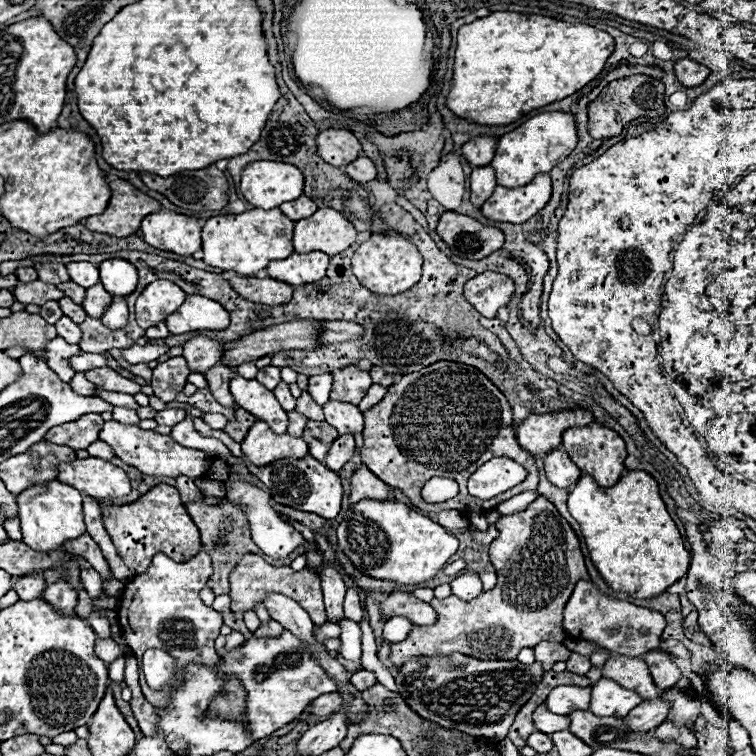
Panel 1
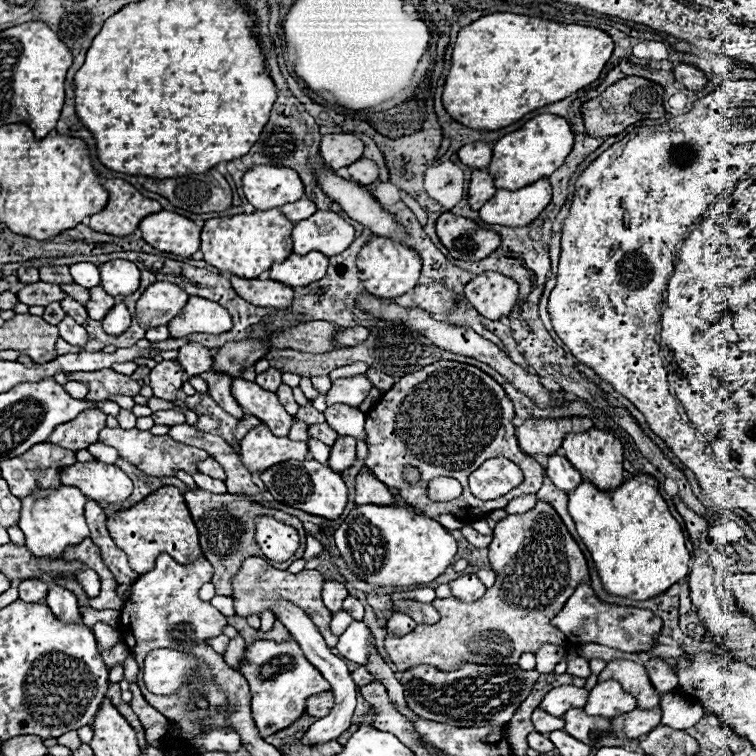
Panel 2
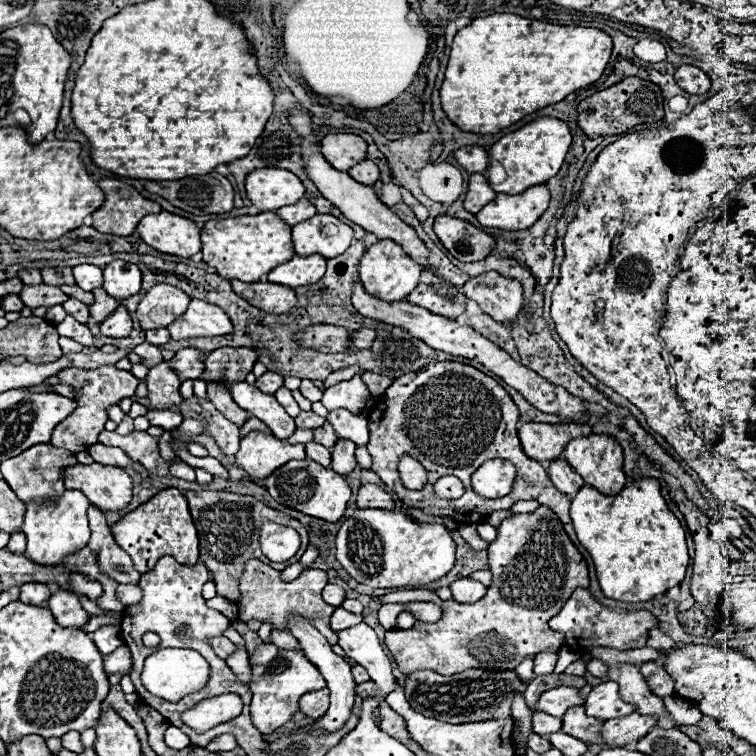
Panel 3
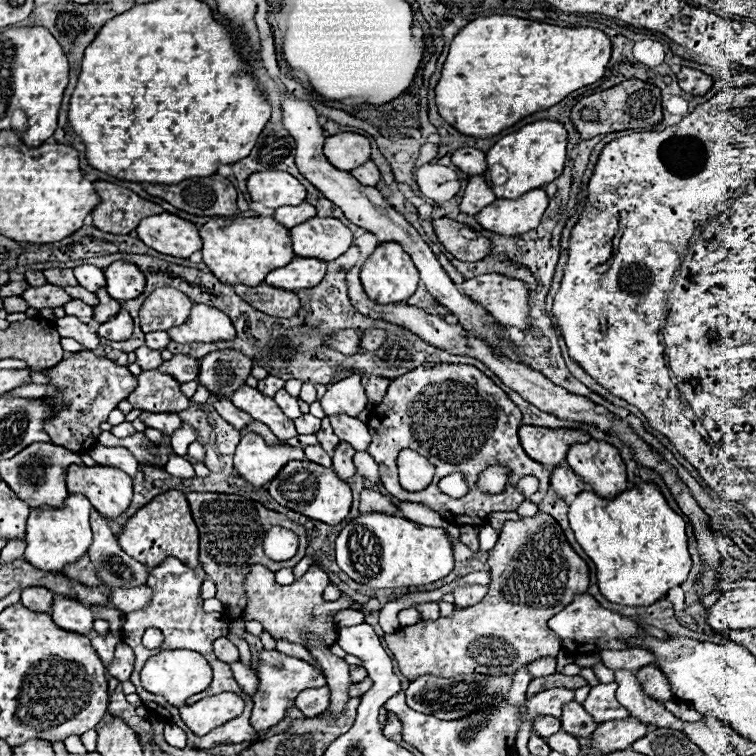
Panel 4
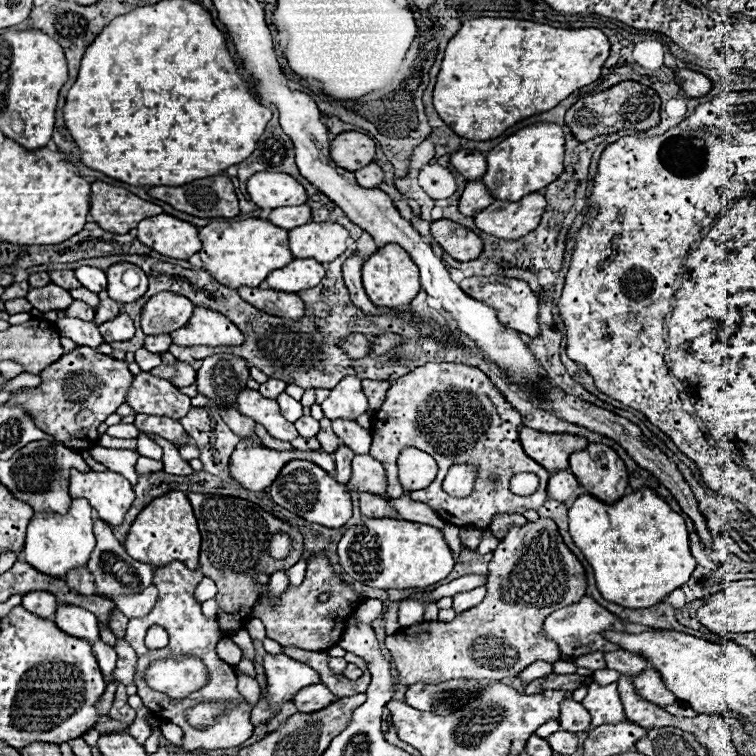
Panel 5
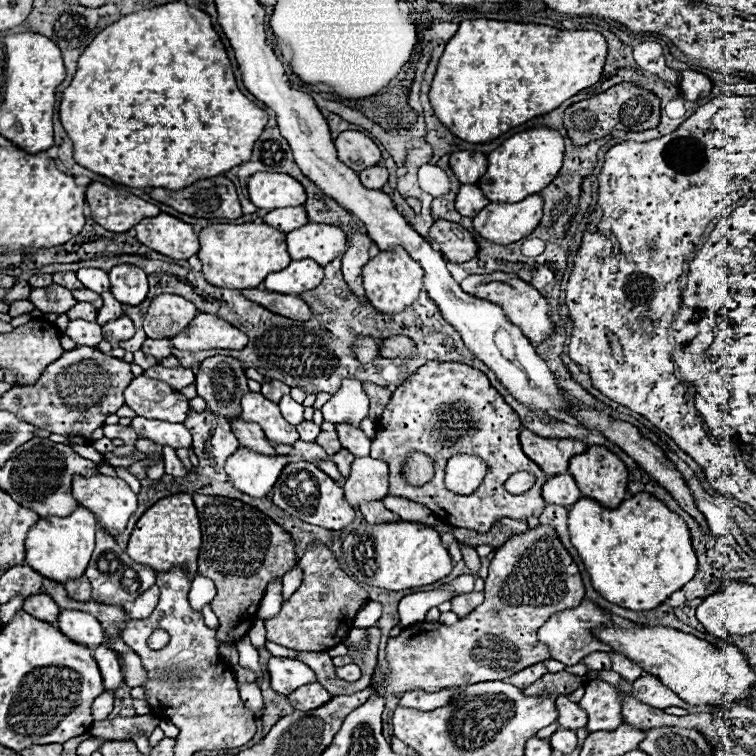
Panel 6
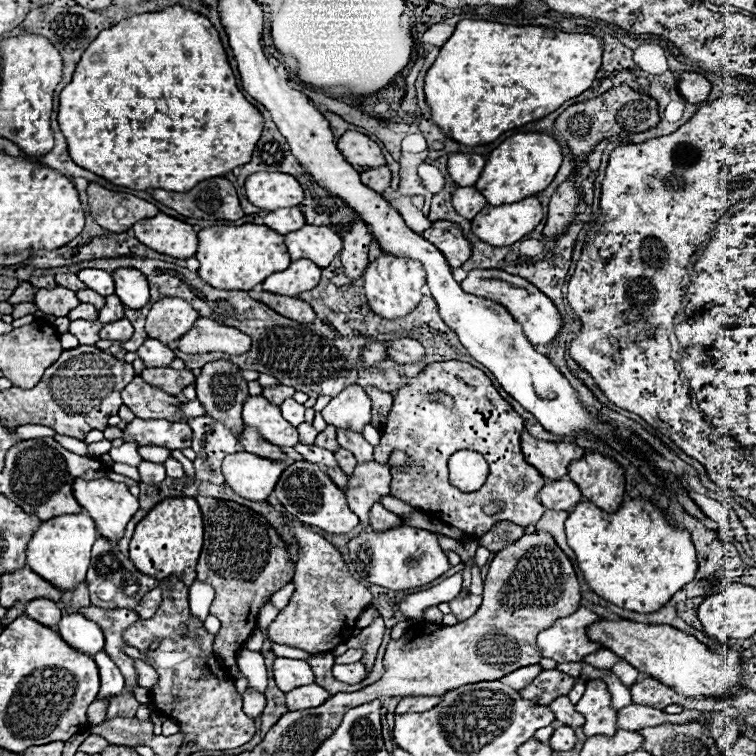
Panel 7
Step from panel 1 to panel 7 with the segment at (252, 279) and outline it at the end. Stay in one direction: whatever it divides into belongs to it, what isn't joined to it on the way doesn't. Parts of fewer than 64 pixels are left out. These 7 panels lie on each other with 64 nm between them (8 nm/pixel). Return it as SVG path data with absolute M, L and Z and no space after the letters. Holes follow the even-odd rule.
M250 290L248 292L254 300L266 304L268 308L280 312L282 316L286 318L292 318L296 322L304 322L304 324L312 324L316 314L312 310L312 306L300 298L294 298L294 296L276 296L276 294L270 294L270 292L254 292Z

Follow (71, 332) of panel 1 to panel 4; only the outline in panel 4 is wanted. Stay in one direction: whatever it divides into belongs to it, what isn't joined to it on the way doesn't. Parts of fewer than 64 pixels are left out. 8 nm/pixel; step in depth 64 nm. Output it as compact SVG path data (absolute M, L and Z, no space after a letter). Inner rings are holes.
M74 316L58 318L58 320L56 320L56 330L60 332L60 336L78 340L78 342L80 342L84 348L88 348L88 350L98 348L98 336L96 336L96 332L92 332L92 330L88 328L88 324L80 322L80 320L74 318Z

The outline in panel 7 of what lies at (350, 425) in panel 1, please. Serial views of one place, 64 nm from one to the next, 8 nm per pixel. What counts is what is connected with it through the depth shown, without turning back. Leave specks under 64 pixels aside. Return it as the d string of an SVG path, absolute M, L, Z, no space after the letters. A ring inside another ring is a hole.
M338 430L338 444L350 450L356 456L356 460L372 460L372 446L364 440L360 432Z

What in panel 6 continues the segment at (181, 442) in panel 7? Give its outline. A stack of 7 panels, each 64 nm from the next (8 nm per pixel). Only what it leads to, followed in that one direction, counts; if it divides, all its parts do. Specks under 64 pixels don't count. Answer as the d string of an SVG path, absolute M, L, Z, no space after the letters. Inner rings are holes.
M136 416L136 418L132 418L132 428L138 432L140 438L148 438L162 446L164 444L168 444L172 448L190 448L192 446L190 432L178 422Z

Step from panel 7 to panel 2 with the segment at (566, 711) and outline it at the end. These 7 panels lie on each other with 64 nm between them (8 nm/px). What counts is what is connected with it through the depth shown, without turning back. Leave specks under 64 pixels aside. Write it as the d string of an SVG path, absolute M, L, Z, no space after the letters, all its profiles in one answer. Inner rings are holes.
M572 708L564 714L566 720L566 732L580 742L592 746L592 748L602 748L602 746L628 746L638 740L624 740L624 738L614 738L610 736L610 720L600 718L600 716L588 716L582 708Z

